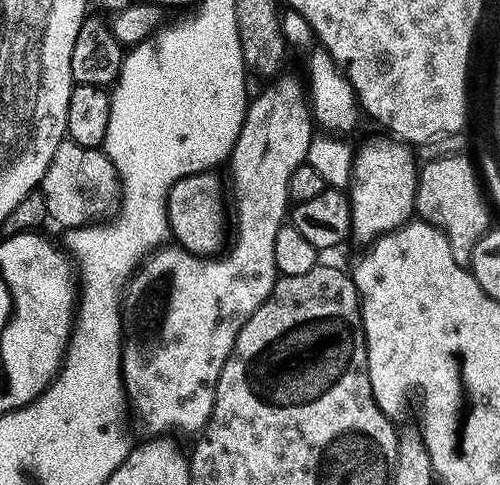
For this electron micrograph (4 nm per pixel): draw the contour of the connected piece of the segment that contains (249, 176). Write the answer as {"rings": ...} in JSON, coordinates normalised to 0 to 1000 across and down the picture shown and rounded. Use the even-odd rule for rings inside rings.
{"rings":[[[574,153],[558,155],[554,163],[542,171],[550,171],[548,175],[528,184],[510,206],[506,200],[506,204],[494,212],[492,241],[484,254],[484,266],[472,285],[468,307],[460,313],[456,324],[456,340],[460,338],[460,379],[456,371],[456,388],[458,394],[460,388],[468,394],[468,412],[464,404],[464,493],[458,497],[456,518],[450,524],[436,524],[422,532],[418,528],[394,528],[354,507],[326,507],[292,530],[288,542],[278,551],[276,559],[262,569],[260,581],[252,590],[252,600],[248,604],[244,796],[252,802],[252,823],[258,839],[266,843],[266,847],[270,841],[270,845],[284,856],[284,874],[300,889],[300,895],[356,895],[348,891],[390,891],[390,895],[396,895],[410,885],[412,872],[418,870],[420,856],[424,854],[428,798],[440,779],[440,763],[448,755],[448,746],[460,736],[460,724],[468,720],[468,707],[480,689],[480,680],[488,672],[488,664],[496,664],[496,656],[536,614],[536,606],[544,606],[548,584],[552,584],[558,573],[560,563],[554,553],[550,526],[552,487],[558,482],[564,466],[574,460],[576,431],[584,421],[580,394],[576,392],[576,375],[584,367],[584,351],[592,351],[604,338],[614,336],[618,301],[632,282],[632,258],[624,245],[614,184],[608,179],[606,167],[602,173],[592,159],[572,155]]]}

